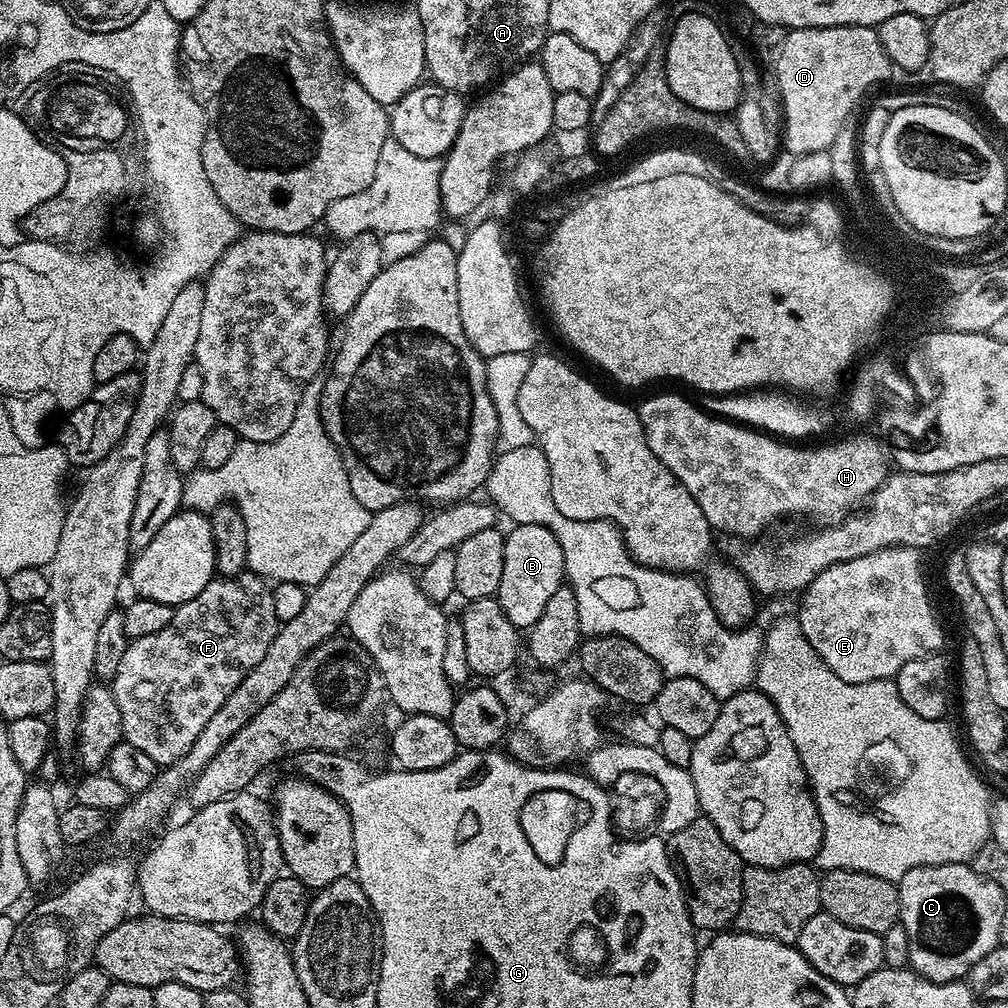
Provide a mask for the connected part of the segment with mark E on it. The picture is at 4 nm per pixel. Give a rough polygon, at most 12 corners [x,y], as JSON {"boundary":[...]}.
{"boundary":[[917,549],[822,570],[802,634],[842,682],[941,651]]}

